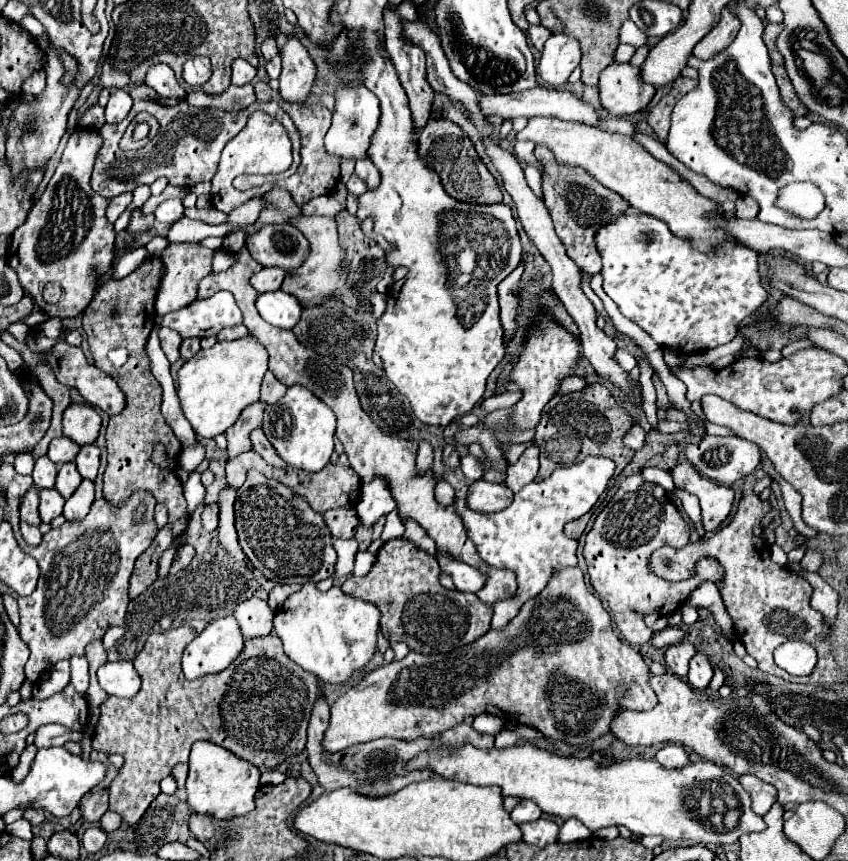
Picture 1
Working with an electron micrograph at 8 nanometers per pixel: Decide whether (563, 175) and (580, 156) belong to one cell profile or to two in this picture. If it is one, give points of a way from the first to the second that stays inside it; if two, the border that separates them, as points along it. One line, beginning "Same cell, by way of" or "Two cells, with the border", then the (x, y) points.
Two cells, with the border (536, 145), (543, 145), (551, 150), (555, 160), (560, 165), (585, 170), (603, 186), (622, 196), (630, 204), (631, 208)

